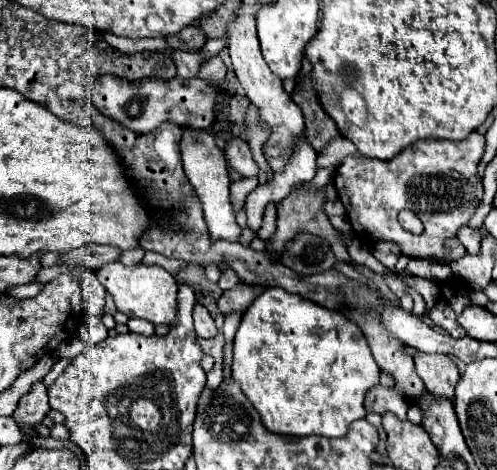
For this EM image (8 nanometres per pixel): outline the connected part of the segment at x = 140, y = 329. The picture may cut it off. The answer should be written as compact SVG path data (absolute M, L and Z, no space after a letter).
M130 319L128 321L128 329L130 331L136 331L136 333L142 333L142 335L154 335L154 323L150 321L144 321L144 319Z

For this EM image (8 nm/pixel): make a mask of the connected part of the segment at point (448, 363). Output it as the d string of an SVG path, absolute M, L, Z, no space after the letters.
M414 353L414 367L426 389L436 397L454 397L454 387L460 379L458 367L448 355L440 353Z

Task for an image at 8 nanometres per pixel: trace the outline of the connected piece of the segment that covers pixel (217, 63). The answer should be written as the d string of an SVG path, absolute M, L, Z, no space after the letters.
M212 57L208 63L202 63L202 67L198 71L200 79L212 81L212 83L220 83L224 79L224 75L226 75L226 67L220 57Z

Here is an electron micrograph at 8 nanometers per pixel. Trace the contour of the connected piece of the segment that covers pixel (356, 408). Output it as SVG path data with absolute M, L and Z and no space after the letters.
M268 287L242 315L242 323L234 337L232 379L260 413L268 431L294 437L344 437L356 419L366 417L364 395L378 383L378 377L380 367L364 341L364 333L360 333L360 327L354 321L348 321L340 311L296 297L282 287Z

